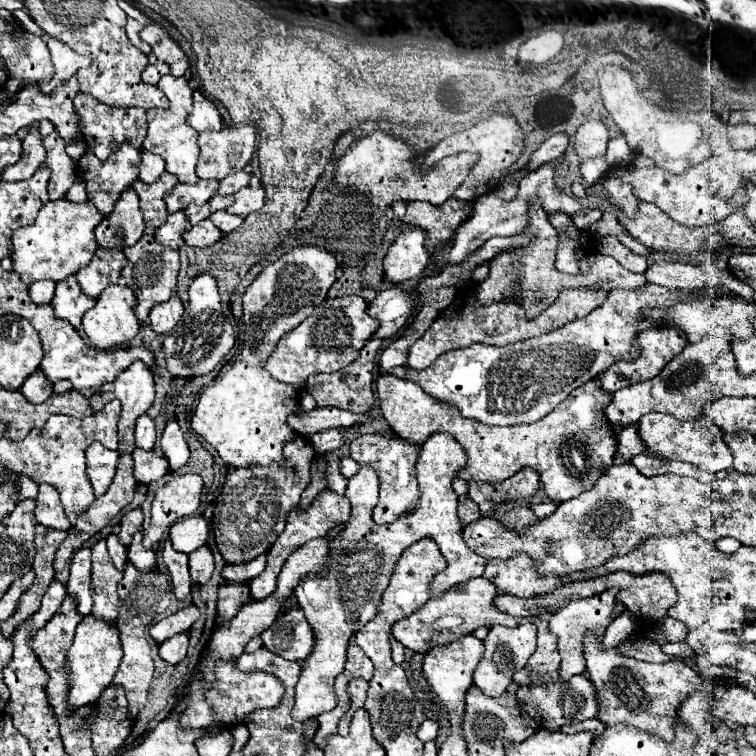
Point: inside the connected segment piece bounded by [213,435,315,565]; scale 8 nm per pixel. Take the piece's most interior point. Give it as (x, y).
(250, 511)

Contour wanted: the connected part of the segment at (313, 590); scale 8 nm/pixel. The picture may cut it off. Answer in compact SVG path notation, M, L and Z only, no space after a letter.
M431 435L421 447L417 459L417 481L421 489L419 505L413 513L409 513L409 519L397 519L389 525L375 525L371 519L371 511L379 495L379 480L375 471L371 471L371 467L359 467L359 471L349 479L347 497L351 501L351 519L345 529L329 541L329 563L325 573L305 575L293 591L315 633L315 647L303 661L303 675L299 677L295 691L295 707L291 711L295 719L305 721L335 707L337 699L333 683L345 669L349 639L379 613L381 595L391 581L395 563L407 549L407 539L429 537L447 559L447 568L437 574L430 585L432 597L444 594L454 586L453 583L456 585L483 575L487 561L475 555L475 551L471 551L463 541L461 519L457 515L457 495L451 489L451 481L465 461L467 457L463 447L451 435Z

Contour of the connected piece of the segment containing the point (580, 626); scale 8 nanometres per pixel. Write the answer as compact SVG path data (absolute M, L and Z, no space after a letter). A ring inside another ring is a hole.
M609 589L605 593L587 597L587 599L575 599L569 605L565 605L561 611L553 613L549 619L549 631L555 633L557 637L557 647L559 647L559 655L561 655L561 665L559 665L559 675L557 679L549 679L549 677L535 677L531 667L523 667L513 675L513 683L517 685L531 685L531 687L547 687L553 683L563 683L567 679L571 679L573 675L579 675L585 671L585 659L583 659L583 635L587 629L595 629L599 635L605 633L607 625L611 623L611 613L615 607L615 589Z

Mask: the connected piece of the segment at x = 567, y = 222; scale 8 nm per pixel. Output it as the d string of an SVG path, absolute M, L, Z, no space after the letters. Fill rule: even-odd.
M549 213L549 223L557 229L557 231L567 231L571 227L571 217L565 215L565 213Z

